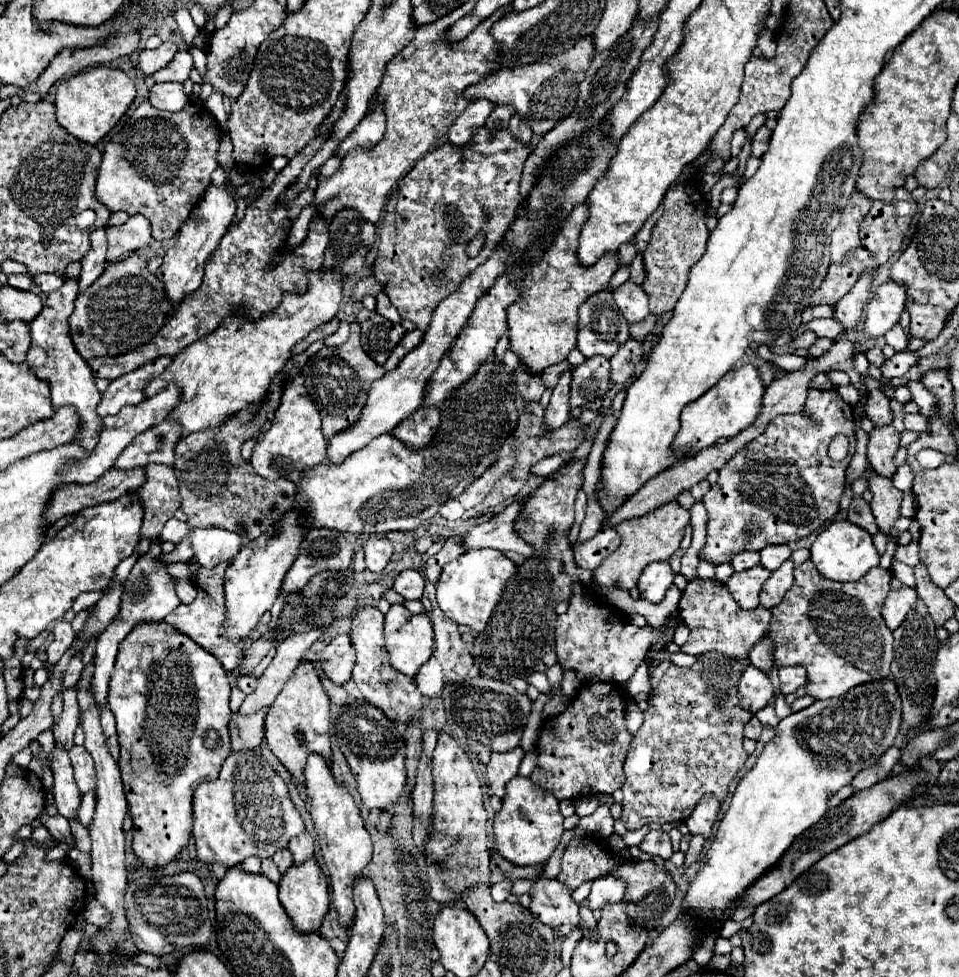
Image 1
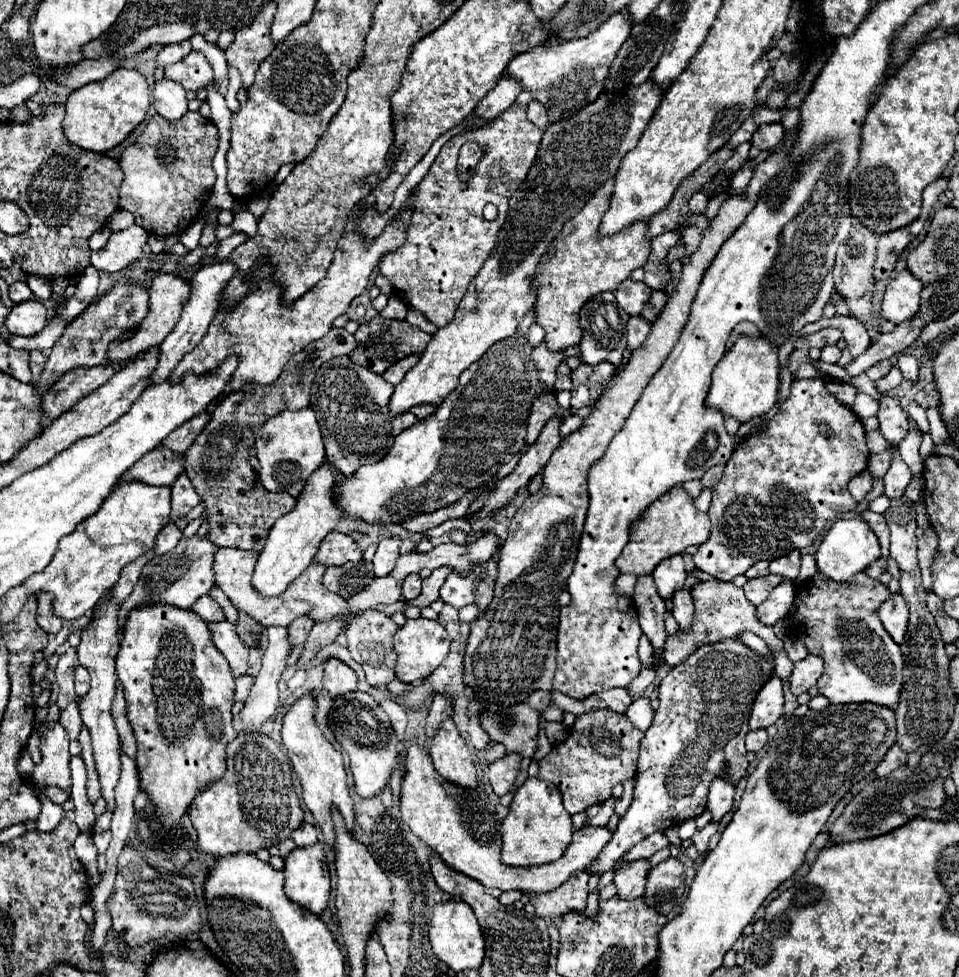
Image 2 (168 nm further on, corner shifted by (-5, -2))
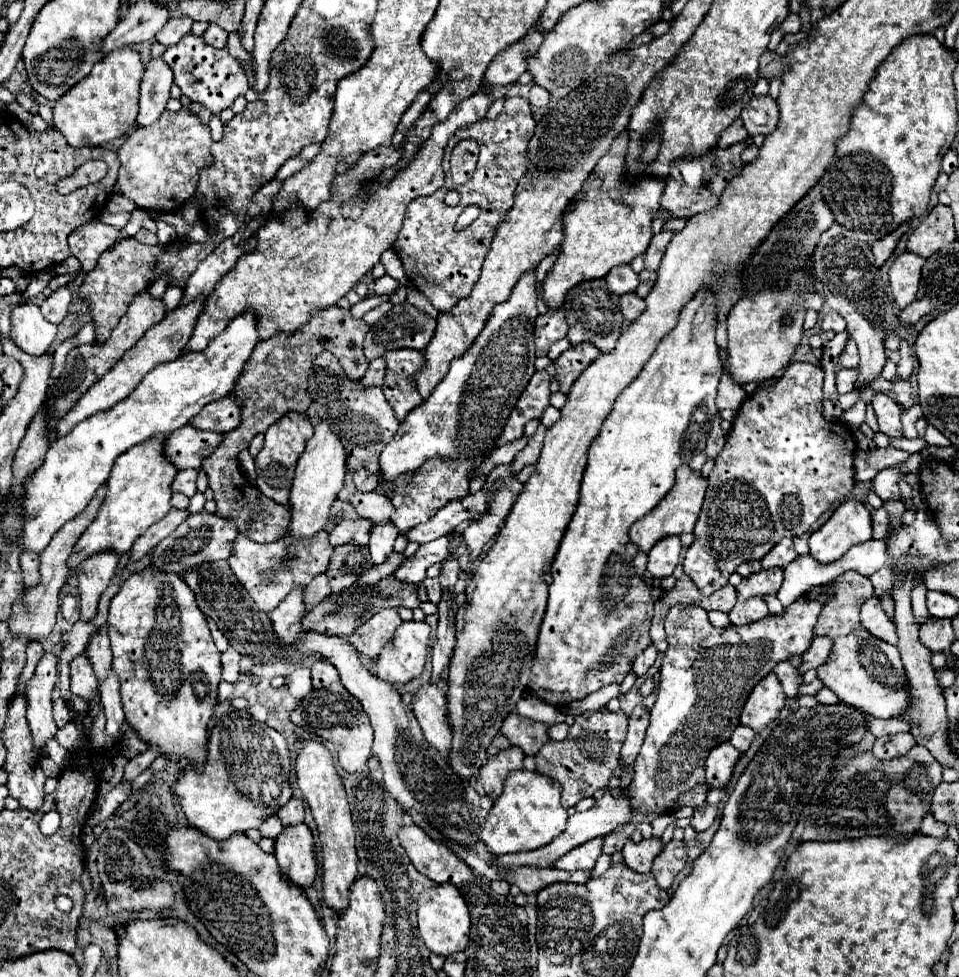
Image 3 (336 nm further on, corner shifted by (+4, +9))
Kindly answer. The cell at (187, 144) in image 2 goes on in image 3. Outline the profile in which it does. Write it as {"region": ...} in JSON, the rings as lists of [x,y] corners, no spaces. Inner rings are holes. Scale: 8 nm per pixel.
{"region":[[[184,107],[176,113],[166,109],[160,117],[160,123],[148,129],[134,129],[118,149],[120,171],[116,187],[142,209],[152,209],[154,213],[174,213],[196,195],[200,169],[212,165],[214,159],[210,145],[210,129],[198,115]]]}

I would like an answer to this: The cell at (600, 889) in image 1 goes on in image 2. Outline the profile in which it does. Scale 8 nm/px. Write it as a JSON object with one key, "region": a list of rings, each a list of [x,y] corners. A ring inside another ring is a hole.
{"region":[[[635,860],[635,862],[619,868],[613,878],[613,882],[619,890],[617,896],[621,896],[623,900],[633,900],[633,898],[643,896],[649,870],[651,870],[651,864],[647,860]]]}

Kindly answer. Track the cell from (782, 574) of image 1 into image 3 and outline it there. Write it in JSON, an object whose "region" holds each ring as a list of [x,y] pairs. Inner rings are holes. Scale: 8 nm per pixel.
{"region":[[[750,597],[744,601],[738,601],[734,605],[734,609],[728,613],[732,625],[740,627],[740,625],[748,625],[754,621],[760,621],[764,617],[768,617],[768,607],[764,597]]]}

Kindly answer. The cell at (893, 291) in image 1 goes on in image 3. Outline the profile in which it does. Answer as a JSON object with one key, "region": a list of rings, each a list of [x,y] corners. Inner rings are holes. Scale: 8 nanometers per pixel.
{"region":[[[902,253],[894,259],[890,267],[890,291],[900,309],[910,305],[916,299],[918,283],[920,283],[920,271],[922,271],[924,259],[914,253]]]}

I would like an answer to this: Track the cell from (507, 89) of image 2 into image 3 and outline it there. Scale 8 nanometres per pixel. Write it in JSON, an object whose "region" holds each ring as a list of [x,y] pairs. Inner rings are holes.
{"region":[[[540,23],[534,25],[530,29],[530,33],[526,33],[524,39],[520,39],[518,43],[510,45],[508,49],[504,49],[496,55],[496,59],[486,69],[484,87],[488,87],[488,89],[508,87],[518,81],[518,77],[528,69],[526,67],[528,55],[532,55],[532,51],[538,49],[536,45],[540,45],[540,41],[542,41],[540,29],[542,29]]]}

